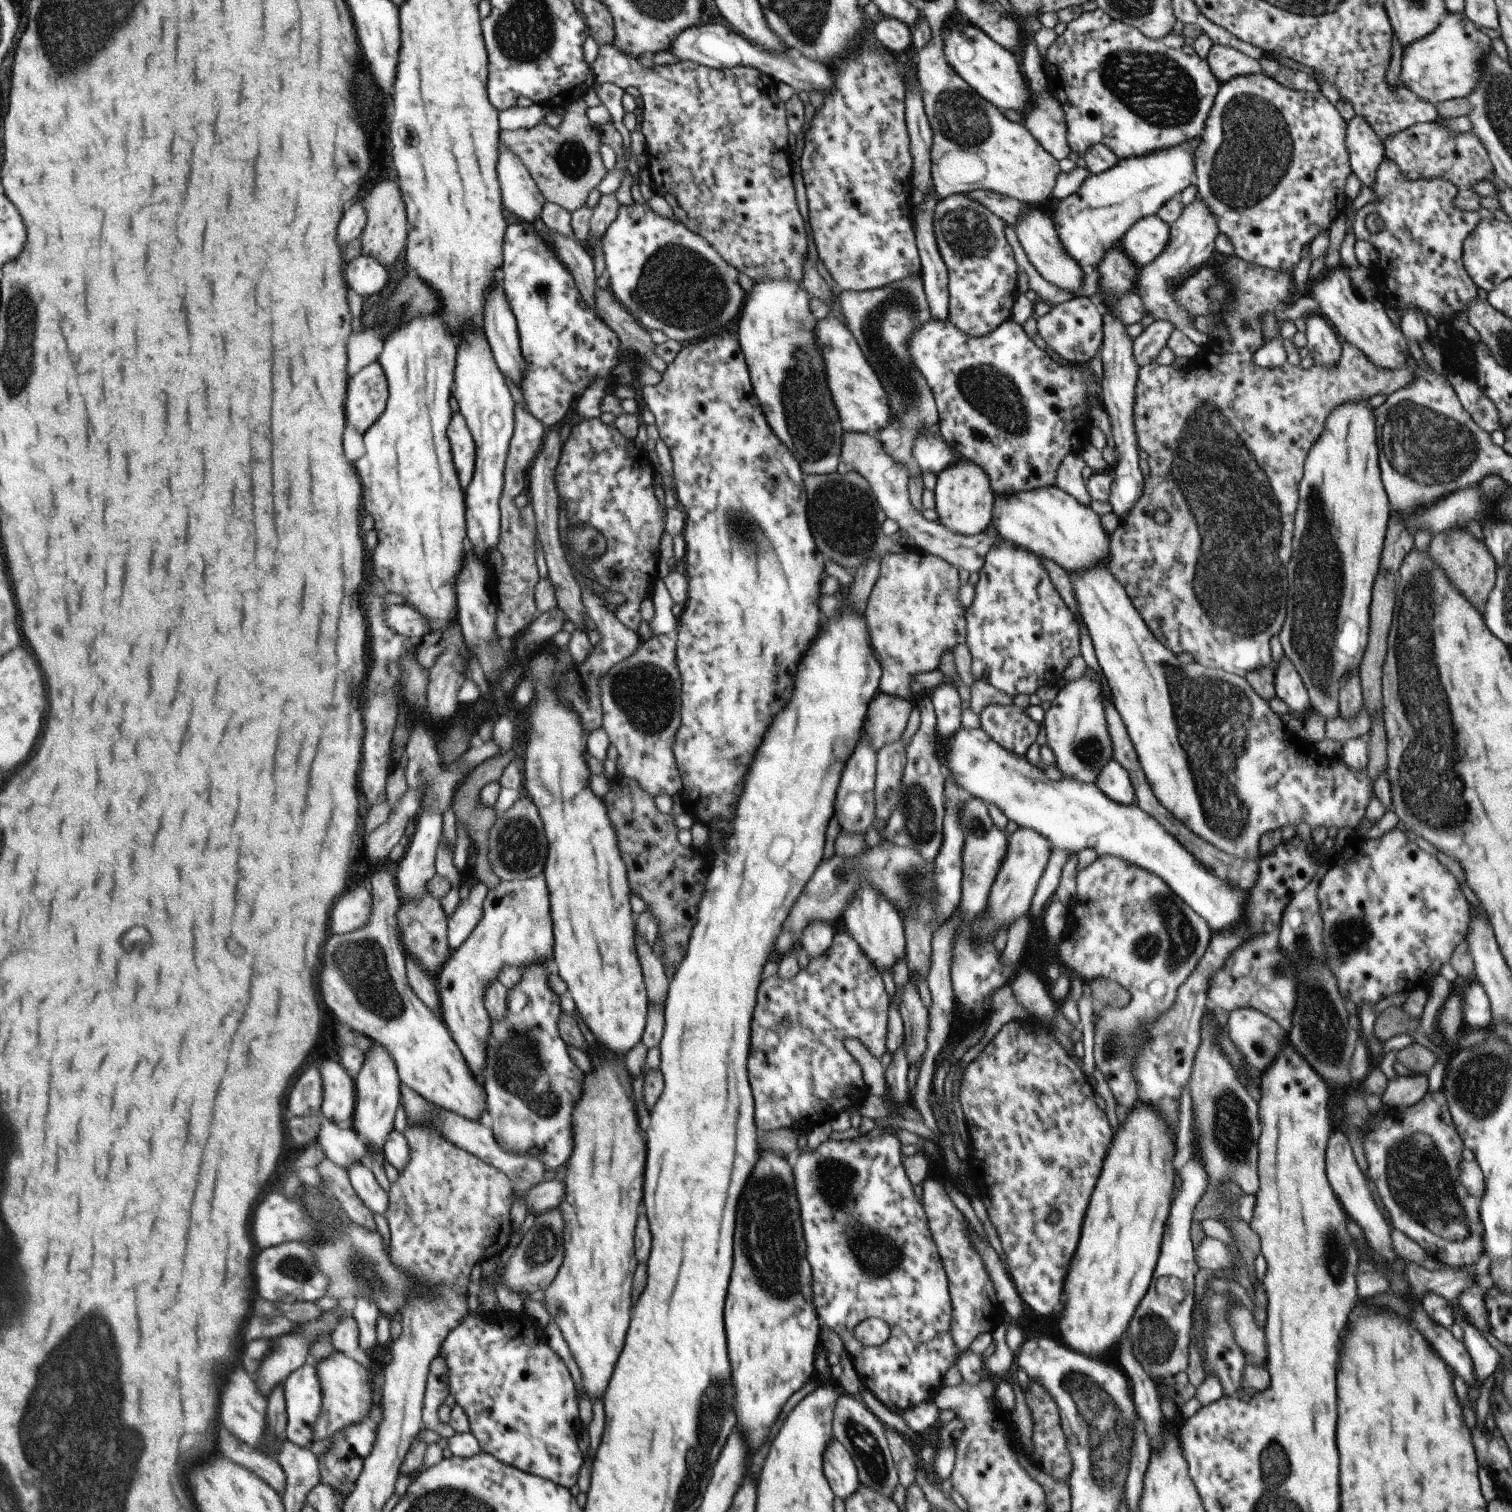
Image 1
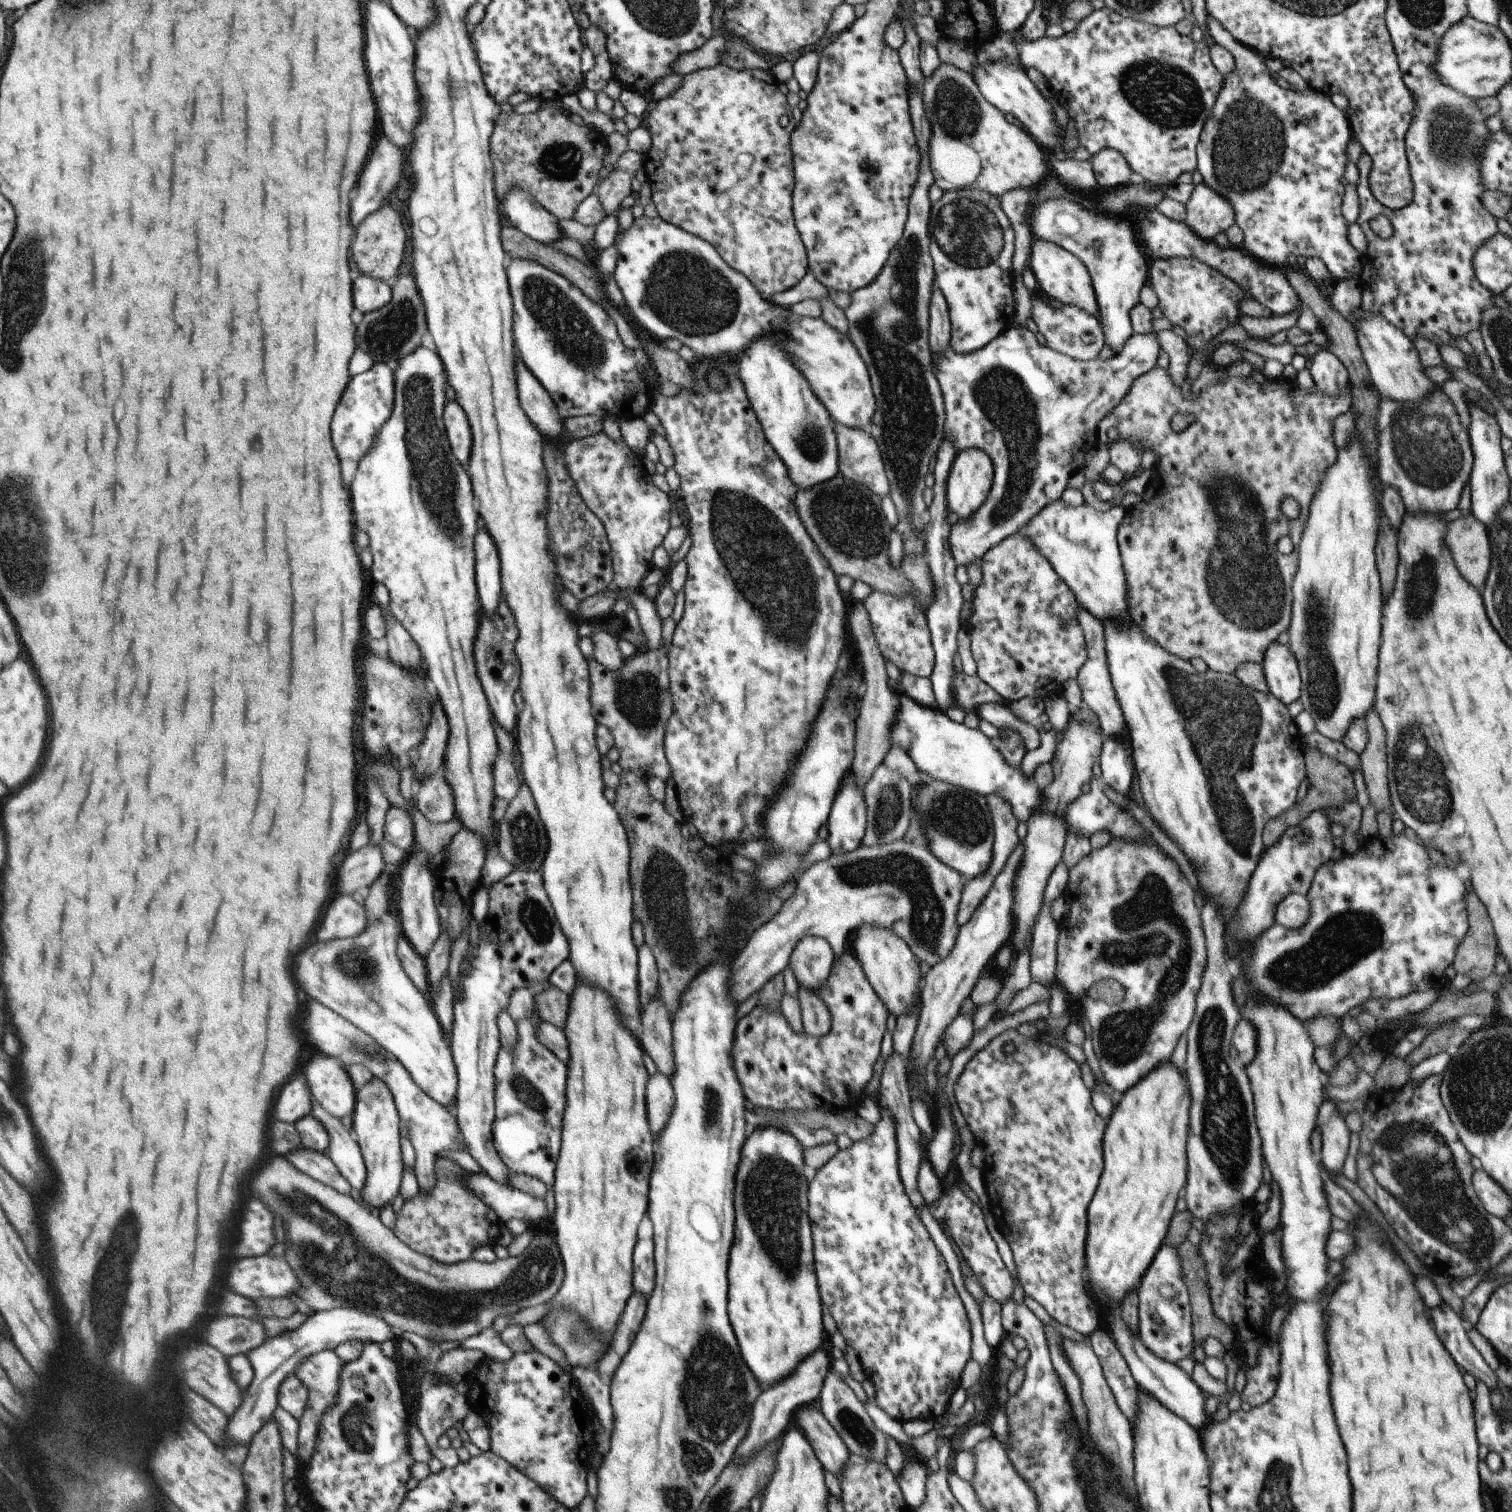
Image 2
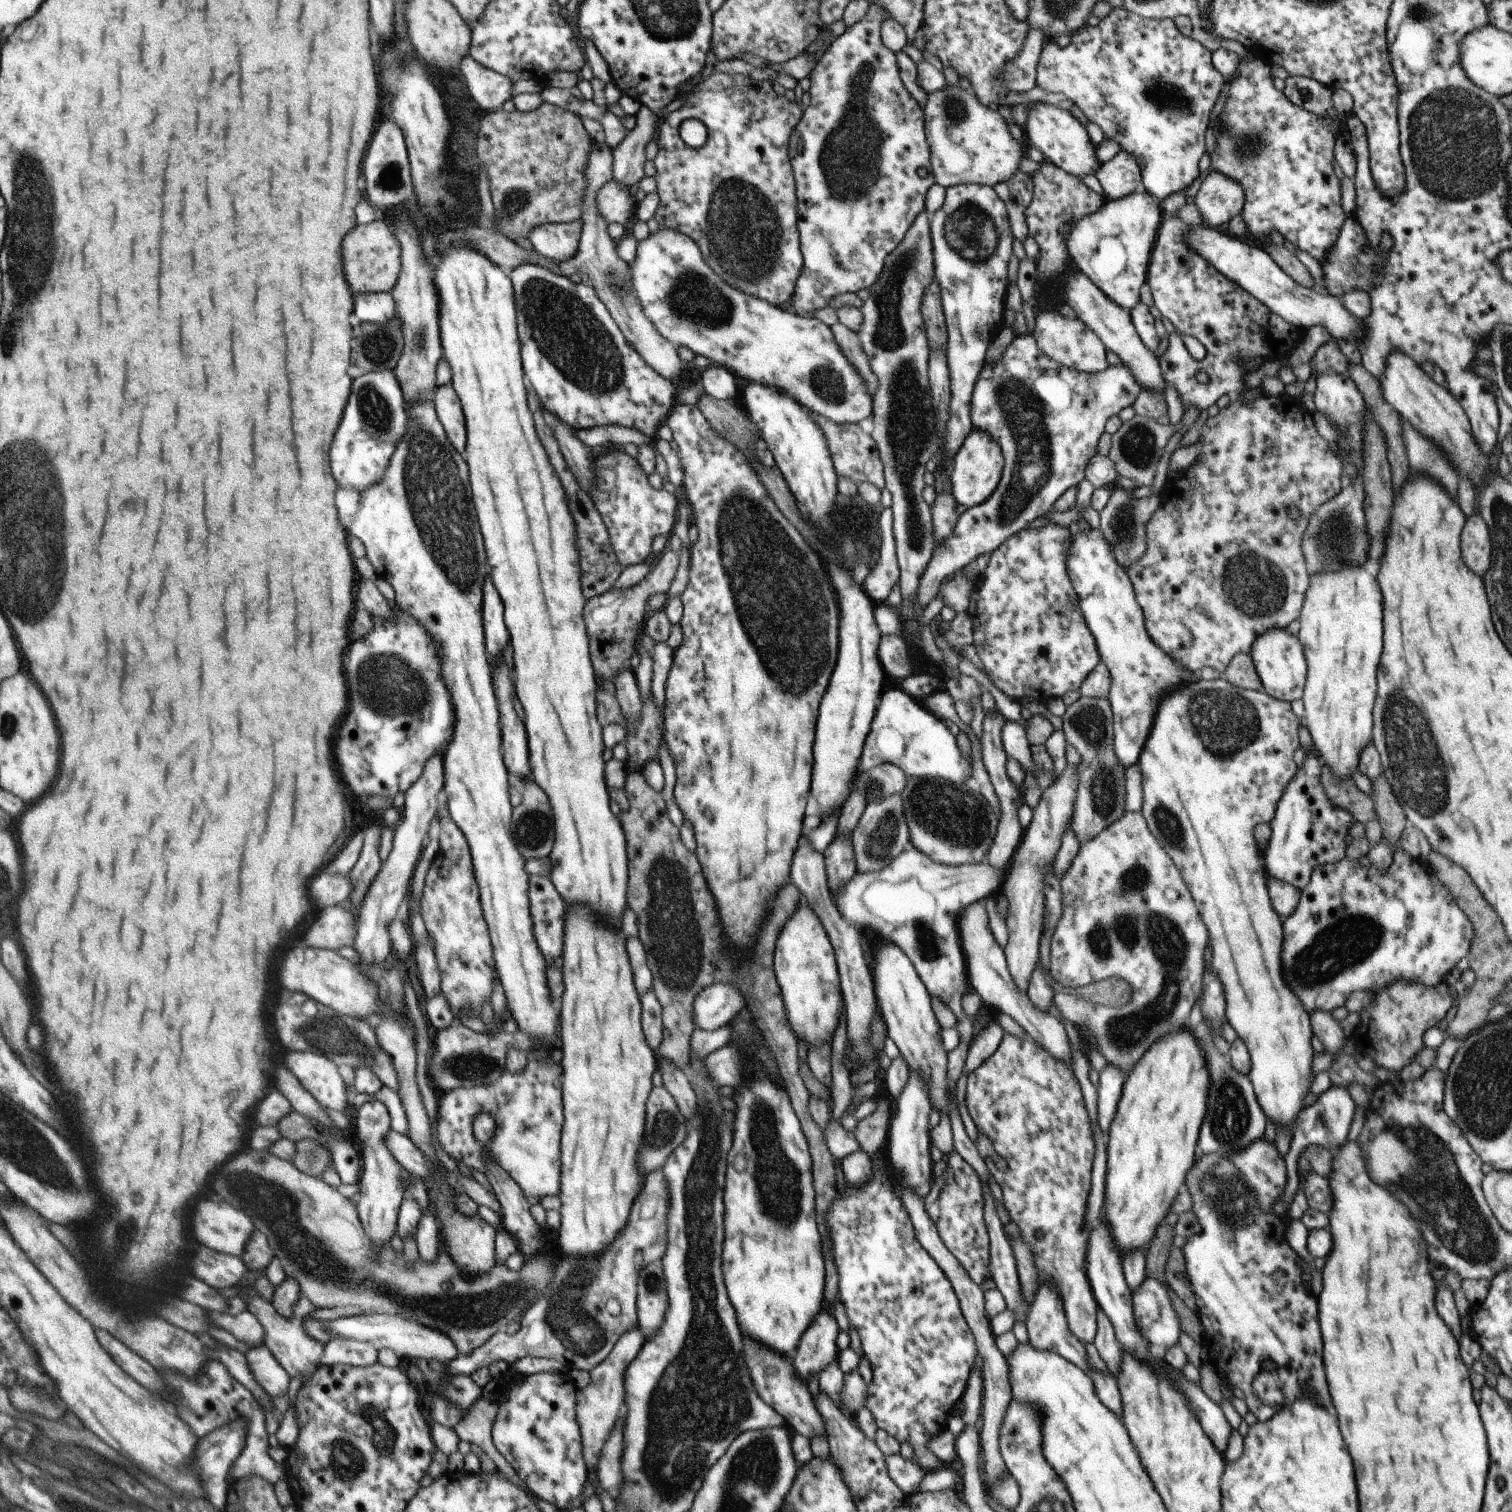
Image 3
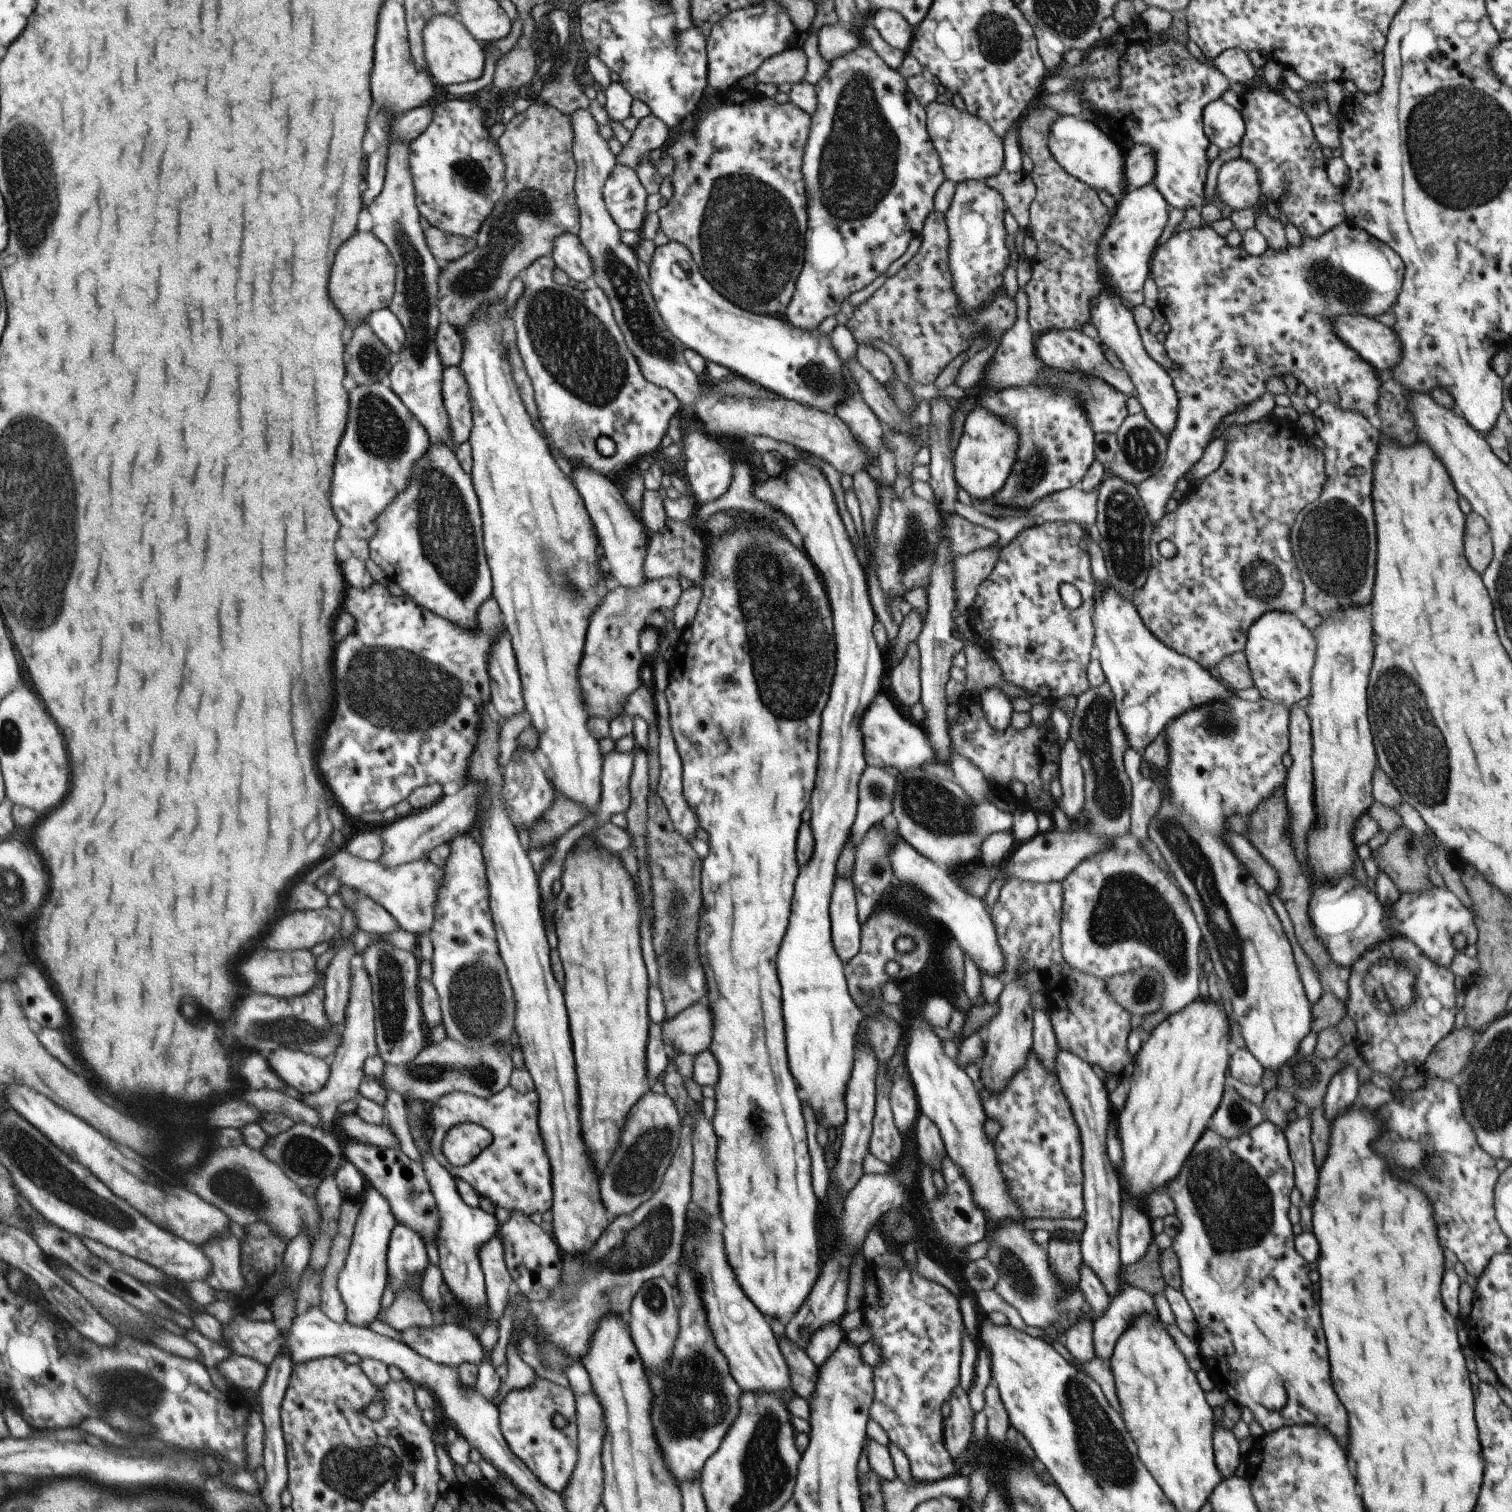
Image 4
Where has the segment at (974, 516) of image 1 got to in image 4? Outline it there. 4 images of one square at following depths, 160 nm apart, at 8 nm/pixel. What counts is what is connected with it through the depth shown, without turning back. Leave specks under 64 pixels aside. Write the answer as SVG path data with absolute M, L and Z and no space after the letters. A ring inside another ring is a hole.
M976 405L965 417L963 429L953 450L954 481L973 501L995 496L1002 488L1018 451L1018 432L995 413Z

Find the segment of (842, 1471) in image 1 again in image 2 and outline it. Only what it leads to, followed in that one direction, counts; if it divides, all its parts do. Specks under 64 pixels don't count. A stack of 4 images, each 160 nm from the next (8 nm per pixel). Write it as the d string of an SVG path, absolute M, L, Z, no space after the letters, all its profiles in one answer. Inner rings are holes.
M811 1404L799 1408L795 1426L811 1444L822 1468L838 1476L841 1467L846 1463L848 1450L821 1411Z

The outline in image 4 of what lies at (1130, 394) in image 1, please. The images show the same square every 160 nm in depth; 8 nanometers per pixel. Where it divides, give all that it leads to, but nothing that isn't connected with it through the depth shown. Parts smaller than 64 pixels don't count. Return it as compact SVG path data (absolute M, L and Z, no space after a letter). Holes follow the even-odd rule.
M1153 181L1127 190L1117 203L1115 214L1110 217L1110 223L1098 244L1096 261L1105 288L1131 304L1141 305L1143 302L1141 286L1149 276L1150 258L1157 247L1157 238L1166 225L1168 208Z

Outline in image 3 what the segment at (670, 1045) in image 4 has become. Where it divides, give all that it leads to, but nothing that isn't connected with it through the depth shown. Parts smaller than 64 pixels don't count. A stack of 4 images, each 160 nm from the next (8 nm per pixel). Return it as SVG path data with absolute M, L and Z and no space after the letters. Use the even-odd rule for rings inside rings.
M713 984L709 988L703 988L699 996L695 995L692 1006L695 1028L715 1030L729 1024L735 1012L743 1008L743 998L737 988L729 984Z

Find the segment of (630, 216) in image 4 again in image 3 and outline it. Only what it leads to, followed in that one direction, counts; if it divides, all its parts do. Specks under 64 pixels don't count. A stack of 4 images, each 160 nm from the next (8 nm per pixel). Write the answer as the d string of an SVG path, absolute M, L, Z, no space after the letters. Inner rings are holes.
M607 181L596 192L596 205L602 217L608 222L618 222L625 226L635 207L633 188Z

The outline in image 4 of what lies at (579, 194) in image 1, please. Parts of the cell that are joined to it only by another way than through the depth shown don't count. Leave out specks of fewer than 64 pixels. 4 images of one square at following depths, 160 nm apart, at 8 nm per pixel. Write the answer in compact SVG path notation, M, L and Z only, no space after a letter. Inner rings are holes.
M535 101L529 105L521 113L514 114L514 116L505 124L505 130L497 138L496 142L500 153L504 156L504 165L506 166L506 175L504 176L504 181L506 182L506 188L504 189L504 195L498 200L493 211L490 212L490 216L487 217L485 222L481 224L480 231L477 234L478 247L475 247L473 251L467 253L463 258L448 261L448 265L440 272L439 282L438 282L438 307L442 312L443 320L449 321L459 332L463 332L463 329L470 326L472 319L476 313L480 312L482 307L489 307L495 303L501 303L509 288L509 282L513 278L522 276L523 272L527 268L531 268L531 264L535 264L539 258L543 255L549 255L552 249L553 241L560 234L569 233L575 235L580 229L580 220L578 217L578 208L574 197L574 170L575 161L572 153L573 146L573 133L570 123L569 115L563 114L553 107L547 106L540 101Z

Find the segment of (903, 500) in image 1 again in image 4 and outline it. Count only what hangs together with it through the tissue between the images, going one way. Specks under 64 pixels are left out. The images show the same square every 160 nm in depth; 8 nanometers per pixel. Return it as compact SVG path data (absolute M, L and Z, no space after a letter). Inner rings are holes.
M589 108L574 110L570 115L573 133L572 153L575 161L574 197L578 208L580 229L576 234L579 242L589 253L594 274L590 282L599 288L609 301L612 315L621 330L626 347L631 351L645 380L666 388L675 395L683 408L693 412L694 420L705 434L715 439L743 439L751 436L769 436L773 440L789 442L797 449L821 458L841 474L852 474L873 463L851 436L847 426L832 412L817 410L791 400L757 400L745 396L731 396L714 391L713 385L702 384L688 367L683 356L685 347L667 330L657 312L652 294L637 272L634 247L619 241L619 228L605 208L602 186L616 156L602 139Z

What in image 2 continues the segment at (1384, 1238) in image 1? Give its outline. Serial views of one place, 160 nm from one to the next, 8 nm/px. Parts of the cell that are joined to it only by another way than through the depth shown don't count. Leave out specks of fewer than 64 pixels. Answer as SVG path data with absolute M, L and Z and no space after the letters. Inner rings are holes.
M1325 1099L1320 1104L1316 1114L1316 1123L1321 1141L1321 1162L1327 1170L1339 1172L1341 1170L1347 1144L1349 1144L1349 1130L1345 1125L1345 1116L1337 1108L1335 1102Z

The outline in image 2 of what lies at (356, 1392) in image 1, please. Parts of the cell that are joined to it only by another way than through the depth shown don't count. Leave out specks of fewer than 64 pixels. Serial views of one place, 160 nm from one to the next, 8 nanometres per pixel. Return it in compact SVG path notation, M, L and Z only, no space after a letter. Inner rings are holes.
M325 1349L312 1354L309 1358L305 1358L295 1372L295 1375L299 1377L303 1381L303 1384L306 1384L306 1387L309 1389L308 1405L303 1416L299 1420L300 1445L298 1448L298 1456L299 1460L303 1463L309 1462L312 1454L314 1453L319 1425L324 1412L329 1407L332 1407L338 1399L341 1368L343 1368L344 1365L345 1363L342 1361L342 1358L339 1358L339 1355L334 1349Z

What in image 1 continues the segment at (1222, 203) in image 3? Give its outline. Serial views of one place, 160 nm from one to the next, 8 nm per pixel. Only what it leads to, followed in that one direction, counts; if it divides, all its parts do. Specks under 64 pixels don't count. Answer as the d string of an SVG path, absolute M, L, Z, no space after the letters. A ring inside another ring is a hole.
M1199 198L1193 199L1183 207L1179 218L1169 225L1168 243L1161 254L1149 264L1138 269L1136 286L1133 292L1144 304L1144 314L1150 314L1152 318L1167 321L1172 324L1173 329L1183 331L1183 334L1200 347L1207 341L1207 335L1201 334L1193 329L1190 317L1172 299L1174 288L1189 274L1203 266L1214 251L1214 238L1219 234L1215 217L1210 208Z

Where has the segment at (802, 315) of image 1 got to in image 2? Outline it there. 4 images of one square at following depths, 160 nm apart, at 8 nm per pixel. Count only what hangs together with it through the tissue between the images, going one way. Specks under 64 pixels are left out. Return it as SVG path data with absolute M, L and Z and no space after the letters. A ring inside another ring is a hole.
M762 337L750 346L737 360L737 374L767 442L787 468L788 479L793 483L796 492L809 491L815 485L826 483L838 471L832 418L815 398L807 381L794 367L776 337Z

